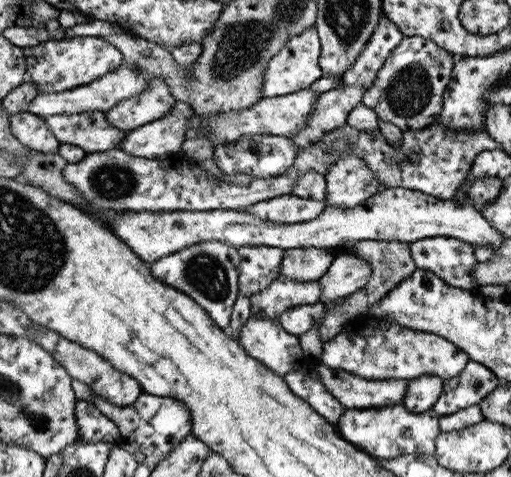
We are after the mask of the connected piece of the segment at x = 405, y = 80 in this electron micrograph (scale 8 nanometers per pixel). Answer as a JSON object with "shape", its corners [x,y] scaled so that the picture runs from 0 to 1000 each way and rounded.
{"shape":[[[791,75],[708,201],[708,216],[734,235],[740,252],[765,256],[787,277],[824,273],[855,256],[865,235],[867,199],[886,151],[890,119],[843,84]]]}

